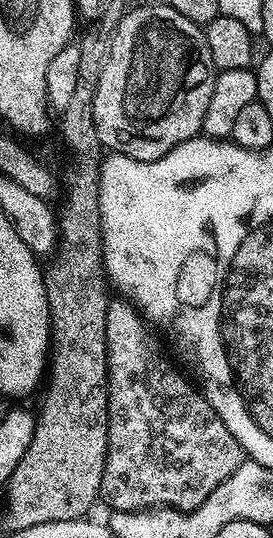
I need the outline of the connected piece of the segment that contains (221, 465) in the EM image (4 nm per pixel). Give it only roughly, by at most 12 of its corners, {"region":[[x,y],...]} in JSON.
{"region":[[130,298],[106,317],[119,510],[194,510],[244,460]]}

